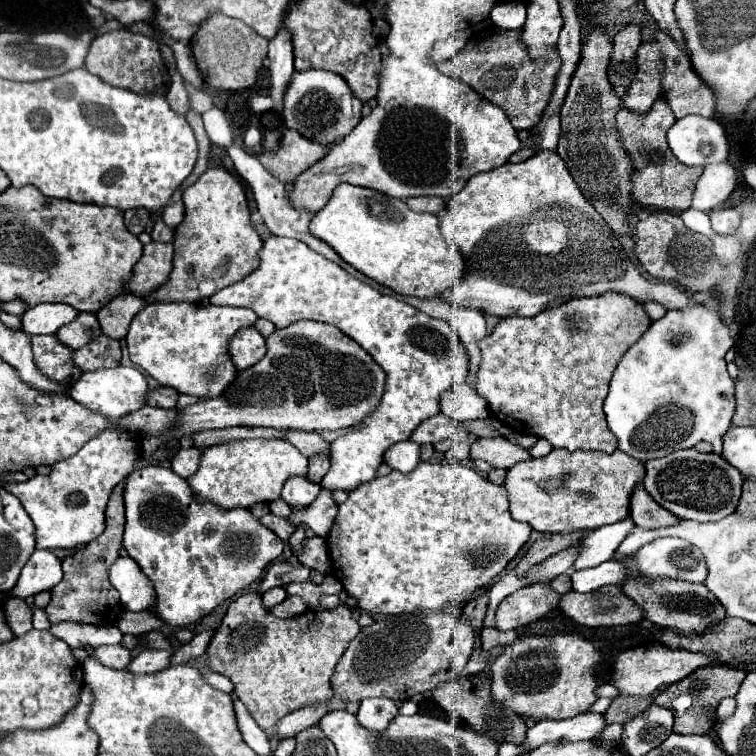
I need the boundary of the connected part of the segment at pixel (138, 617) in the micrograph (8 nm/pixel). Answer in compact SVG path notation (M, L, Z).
M125 611L117 623L115 623L123 633L129 633L129 635L143 635L143 633L149 633L153 629L159 629L163 623L161 619L157 619L151 611L141 611L141 613L129 613Z

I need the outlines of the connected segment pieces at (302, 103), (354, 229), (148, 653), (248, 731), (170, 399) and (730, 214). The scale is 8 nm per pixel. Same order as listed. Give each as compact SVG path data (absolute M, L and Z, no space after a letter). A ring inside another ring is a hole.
M309 69L303 73L293 73L291 83L285 91L283 117L289 129L295 129L299 135L329 147L349 135L349 131L361 121L361 107L363 103L351 93L341 75L321 69Z
M337 185L325 207L313 213L309 233L333 247L345 263L401 295L431 299L463 275L461 253L443 241L435 215L415 213L405 201L371 189Z
M143 649L129 665L131 673L157 673L171 665L171 651L167 649Z
M235 699L235 713L237 713L237 727L243 735L243 741L259 755L271 755L271 743L263 729L257 727L253 715L247 711L247 707Z
M159 387L159 389L153 389L149 391L149 397L147 397L147 405L153 405L153 407L163 407L163 409L173 409L175 403L179 399L179 393L171 387Z
M715 209L709 213L709 219L713 225L713 231L721 235L735 233L741 223L741 215L735 209Z

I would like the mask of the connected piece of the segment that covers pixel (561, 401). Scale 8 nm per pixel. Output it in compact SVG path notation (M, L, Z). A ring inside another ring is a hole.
M617 293L569 299L563 305L551 307L529 319L503 319L491 335L479 341L483 361L477 371L475 389L483 399L487 399L491 415L503 425L511 427L515 433L543 437L553 447L563 447L569 451L593 449L613 453L617 449L617 439L609 431L603 413L607 385L623 353L633 343L637 343L637 339L649 329L649 325L651 321L643 311L643 305L629 295Z

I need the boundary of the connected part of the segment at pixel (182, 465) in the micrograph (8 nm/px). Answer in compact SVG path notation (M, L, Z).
M189 447L189 449L181 449L173 459L171 459L171 469L179 475L179 477L189 477L195 473L195 469L199 467L199 457L201 457L201 449Z

